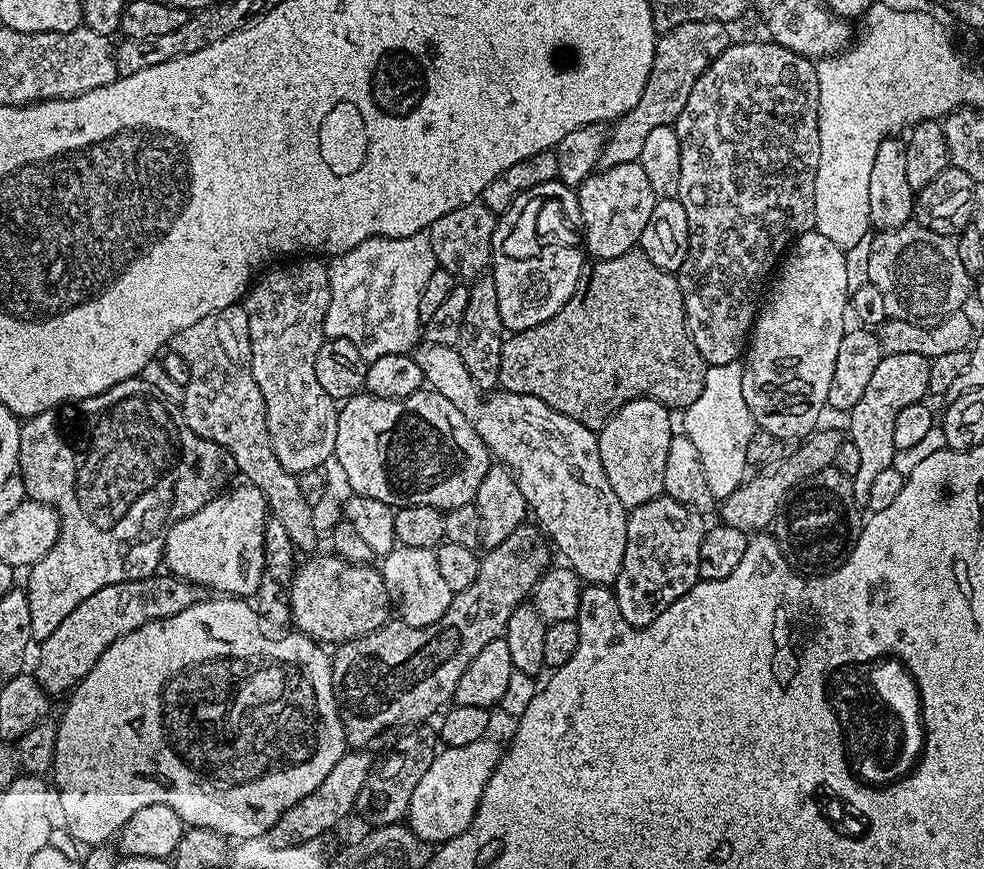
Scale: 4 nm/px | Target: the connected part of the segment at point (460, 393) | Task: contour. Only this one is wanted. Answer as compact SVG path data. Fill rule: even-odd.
M424 342L415 349L414 359L431 391L442 394L442 398L447 398L449 402L454 402L454 406L462 410L470 426L474 426L482 442L488 445L489 453L495 459L497 456L500 459L497 461L514 473L516 485L522 490L531 515L536 515L535 523L542 529L545 537L550 538L555 551L559 555L561 552L568 559L565 560L567 567L573 568L580 575L581 581L588 584L615 585L622 570L622 554L626 554L629 509L618 502L618 494L614 494L614 489L606 478L606 470L602 470L597 433L582 426L582 422L574 422L574 418L566 418L566 414L558 414L558 410L546 406L546 402L533 396L503 390L482 394L481 388L474 382L474 378L470 378L462 362L459 347Z

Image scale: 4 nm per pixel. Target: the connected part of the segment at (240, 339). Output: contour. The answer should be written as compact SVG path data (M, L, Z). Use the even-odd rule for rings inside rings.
M234 303L214 314L206 314L206 318L194 322L194 326L178 330L171 338L170 348L182 354L186 366L190 366L190 382L186 382L179 401L186 426L190 426L194 434L213 440L228 451L235 471L241 472L247 483L264 492L271 519L286 526L286 534L290 534L301 553L315 553L318 531L315 515L312 508L306 506L306 498L296 494L300 490L299 479L285 470L282 462L278 462L278 454L274 454L262 390L258 390L258 382L254 382L252 373L250 326L244 307ZM284 492L292 492L292 496L284 500Z

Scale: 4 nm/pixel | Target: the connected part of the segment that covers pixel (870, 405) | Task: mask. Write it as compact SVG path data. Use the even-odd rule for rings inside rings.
M884 354L874 375L870 378L862 398L854 402L851 412L847 413L847 439L852 440L859 451L859 469L852 476L852 497L857 507L865 507L869 500L870 485L882 470L892 467L896 457L894 446L894 422L902 406L919 404L929 395L930 360L922 354Z

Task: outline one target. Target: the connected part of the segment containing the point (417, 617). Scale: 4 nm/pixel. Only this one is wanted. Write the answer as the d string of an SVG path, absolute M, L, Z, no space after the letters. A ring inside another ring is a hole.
M401 544L391 548L388 555L383 557L382 571L389 601L394 602L394 612L401 621L410 626L430 626L430 622L438 622L442 614L450 606L454 593L442 579L438 571L436 553L431 548L406 546Z

